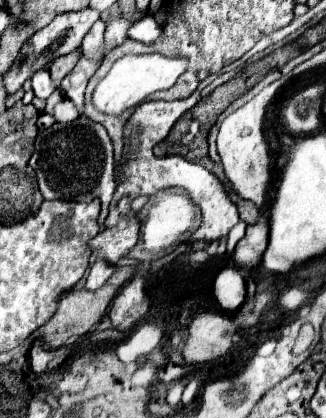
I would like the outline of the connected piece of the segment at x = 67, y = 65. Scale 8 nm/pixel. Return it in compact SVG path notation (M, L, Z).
M74 50L74 52L70 52L70 54L64 54L64 56L56 58L56 60L52 62L52 66L50 66L52 80L54 80L56 84L60 84L60 80L62 80L68 72L72 72L72 68L76 66L78 60L80 60L80 50Z

